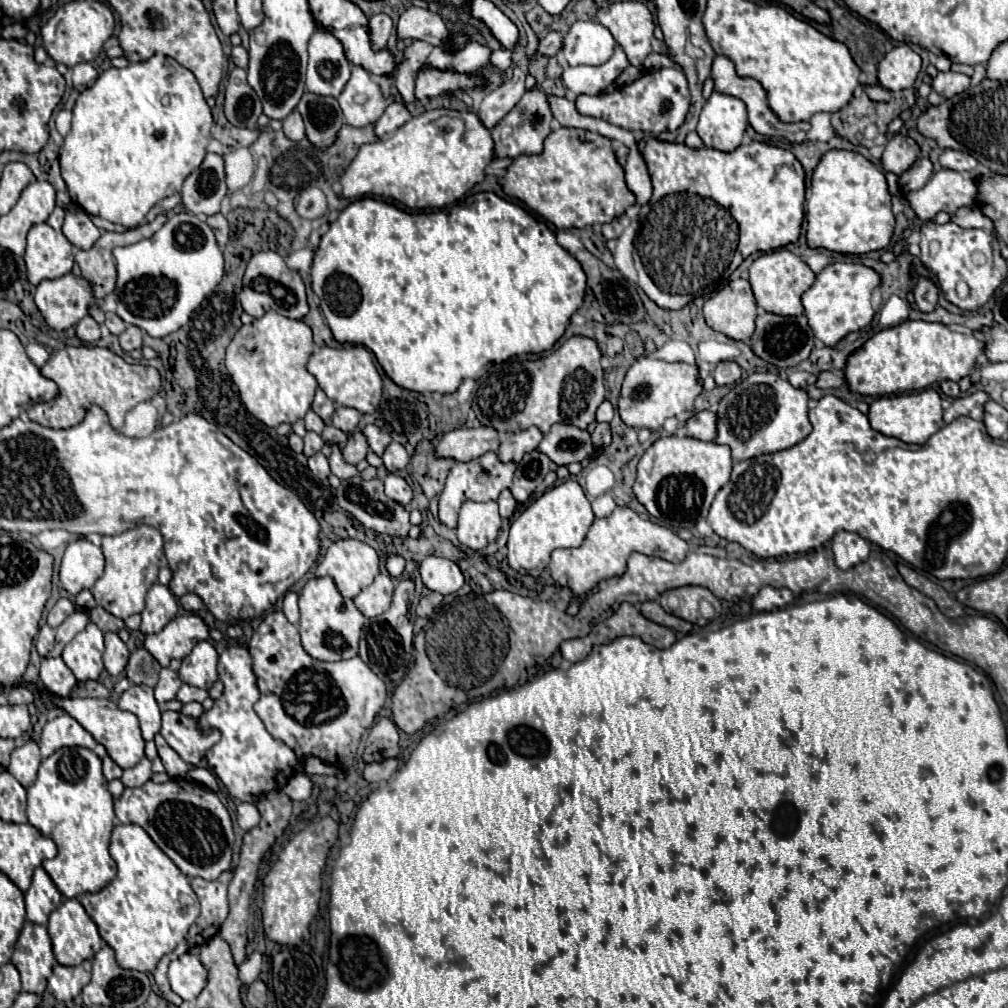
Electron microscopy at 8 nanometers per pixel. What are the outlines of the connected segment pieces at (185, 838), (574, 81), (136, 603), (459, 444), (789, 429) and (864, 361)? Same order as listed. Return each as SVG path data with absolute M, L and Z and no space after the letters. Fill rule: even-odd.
M168 780L164 784L146 782L140 788L126 788L120 798L114 800L114 812L122 824L138 824L142 826L148 836L158 844L158 848L190 878L200 876L204 880L216 880L222 872L232 868L234 848L236 848L236 834L232 828L230 814L226 806L220 802L218 794L188 780Z
M616 46L614 54L608 62L600 66L574 66L566 68L562 74L564 86L574 94L598 94L602 88L612 84L626 68L628 68L626 52Z
M138 526L116 536L104 536L102 552L106 558L106 570L92 588L96 604L122 620L132 614L140 614L142 606L146 606L146 590L158 578L158 562L162 558L162 534L152 526Z
M458 428L452 432L446 432L438 446L436 454L438 458L452 458L458 462L470 462L474 458L480 458L486 452L498 450L500 444L500 434L492 428Z
M756 372L746 380L740 380L718 404L718 444L732 448L734 460L748 460L760 454L772 454L786 450L802 442L812 426L808 420L810 396L790 386L788 380L772 372Z
M906 320L894 328L874 334L860 350L850 356L846 364L846 382L852 392L864 396L924 390L930 384L942 380L960 382L974 370L978 356L982 356L984 350L986 346L976 334L954 332L944 324Z

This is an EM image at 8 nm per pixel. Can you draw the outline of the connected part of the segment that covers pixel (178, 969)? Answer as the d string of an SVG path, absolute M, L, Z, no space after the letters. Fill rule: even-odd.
M186 952L170 962L168 982L172 992L176 992L182 1000L196 1000L206 986L206 968L200 964L198 956Z

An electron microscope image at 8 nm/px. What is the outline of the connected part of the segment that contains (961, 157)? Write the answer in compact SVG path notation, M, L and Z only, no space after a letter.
M944 150L940 156L940 164L960 174L968 174L978 166L978 162L970 154L962 154L960 150Z

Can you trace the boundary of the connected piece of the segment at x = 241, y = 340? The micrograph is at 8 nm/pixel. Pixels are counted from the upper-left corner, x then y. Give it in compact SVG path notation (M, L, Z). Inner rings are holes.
M268 310L262 318L256 318L252 324L244 324L238 334L232 338L228 350L226 350L226 368L232 376L234 384L238 386L240 398L246 406L246 410L258 418L262 424L276 428L282 422L294 424L296 420L304 418L310 410L310 402L314 400L314 392L318 388L318 380L306 370L306 362L312 354L314 342L312 342L312 330L302 320L290 320L274 310Z

